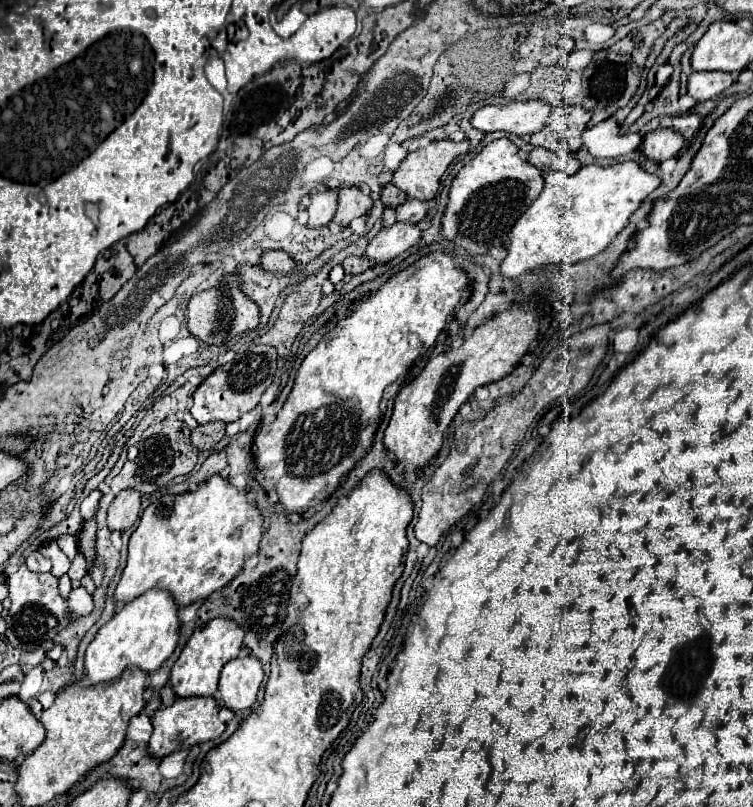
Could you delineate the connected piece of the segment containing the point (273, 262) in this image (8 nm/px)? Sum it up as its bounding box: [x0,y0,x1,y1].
[263,250,295,274]

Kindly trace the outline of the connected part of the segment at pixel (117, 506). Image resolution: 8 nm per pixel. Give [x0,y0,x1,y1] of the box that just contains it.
[107,488,141,530]

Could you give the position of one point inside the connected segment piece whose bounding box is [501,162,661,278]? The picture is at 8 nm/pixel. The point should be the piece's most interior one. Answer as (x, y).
(575, 217)

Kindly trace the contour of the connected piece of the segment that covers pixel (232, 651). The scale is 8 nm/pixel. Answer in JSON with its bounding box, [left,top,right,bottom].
[171,616,245,698]

